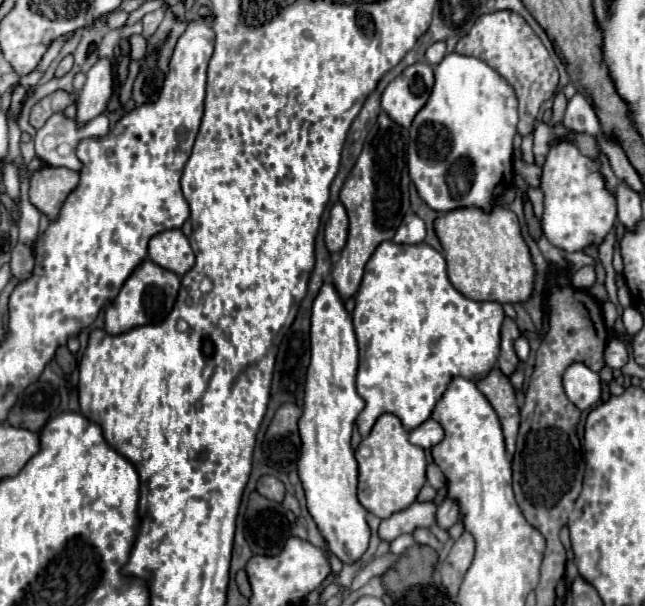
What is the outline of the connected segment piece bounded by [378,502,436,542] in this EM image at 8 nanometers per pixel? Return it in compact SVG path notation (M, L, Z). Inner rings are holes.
M414 502L410 508L396 512L394 516L382 520L380 538L392 542L400 534L412 534L418 528L430 528L436 524L436 504L434 502Z

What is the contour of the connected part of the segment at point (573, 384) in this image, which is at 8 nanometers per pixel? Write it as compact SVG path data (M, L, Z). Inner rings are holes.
M572 362L564 372L564 390L570 402L576 404L580 410L592 408L600 402L602 396L600 376L586 364Z

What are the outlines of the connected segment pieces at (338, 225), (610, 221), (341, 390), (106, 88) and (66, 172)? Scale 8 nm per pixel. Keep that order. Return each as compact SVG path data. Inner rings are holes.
M336 202L330 210L330 220L326 222L326 246L332 254L340 252L346 244L346 236L348 236L348 216L346 216L346 208Z
M564 140L550 146L542 166L540 190L544 192L542 230L554 246L566 252L600 246L616 224L616 194L606 188L604 176L600 174L600 158L592 160L580 154L572 142Z
M324 284L312 306L310 328L310 366L306 372L304 406L300 416L302 452L298 460L298 476L306 492L306 506L314 518L326 546L344 564L352 564L364 556L370 542L370 526L366 510L356 498L358 462L350 444L354 420L364 408L362 396L356 392L358 342L352 318L344 308L332 284Z
M100 58L90 70L88 80L78 98L78 124L102 114L114 94L114 74L112 74L112 60Z
M42 166L30 178L30 202L48 218L58 216L62 200L78 184L78 172L70 168Z

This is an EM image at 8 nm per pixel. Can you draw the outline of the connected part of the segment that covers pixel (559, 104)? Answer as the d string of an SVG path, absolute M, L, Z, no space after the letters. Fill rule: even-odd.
M558 92L556 94L556 98L554 98L554 116L552 116L552 122L550 122L550 126L552 124L558 124L558 122L562 122L562 116L564 116L564 110L566 110L566 98L564 98L564 94L562 92Z

